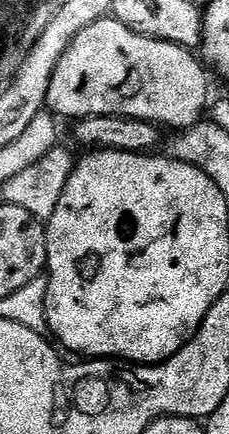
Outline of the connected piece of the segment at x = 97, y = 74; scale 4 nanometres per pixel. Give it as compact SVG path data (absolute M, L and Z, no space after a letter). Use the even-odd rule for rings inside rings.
M114 17L102 19L82 31L69 49L65 49L61 61L57 61L47 94L47 107L56 116L64 115L70 121L87 119L90 115L121 115L125 119L144 119L160 129L176 127L174 130L182 133L200 122L209 107L208 72L202 62L191 55L194 54L188 48L178 47L176 43L133 33Z

